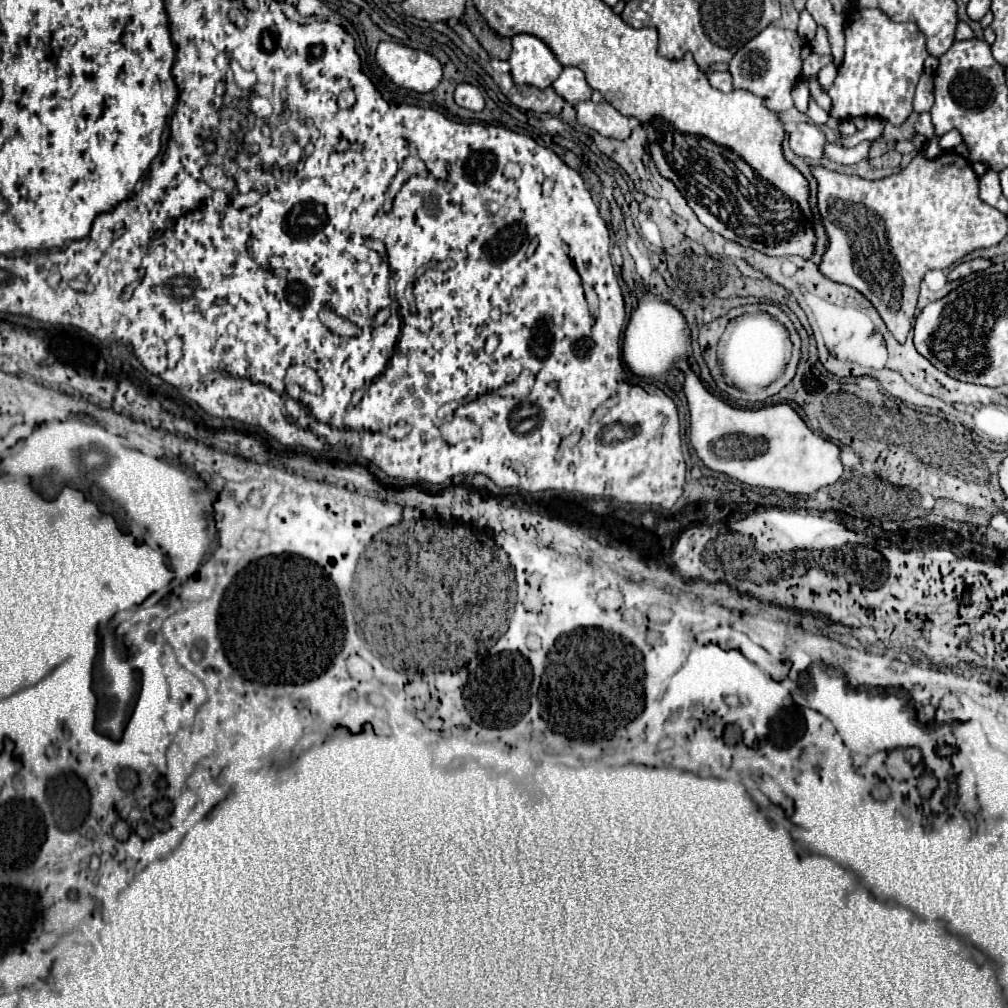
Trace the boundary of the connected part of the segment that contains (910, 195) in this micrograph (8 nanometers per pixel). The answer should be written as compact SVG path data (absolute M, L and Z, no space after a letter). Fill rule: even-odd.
M917 153L903 171L879 181L841 175L825 167L813 167L813 175L819 183L819 211L829 235L829 249L823 255L819 271L831 281L861 291L875 305L899 343L905 343L913 325L919 283L925 271L947 269L971 251L993 247L1007 235L1007 217L979 199L979 175L969 161L957 153L941 153L935 159Z

